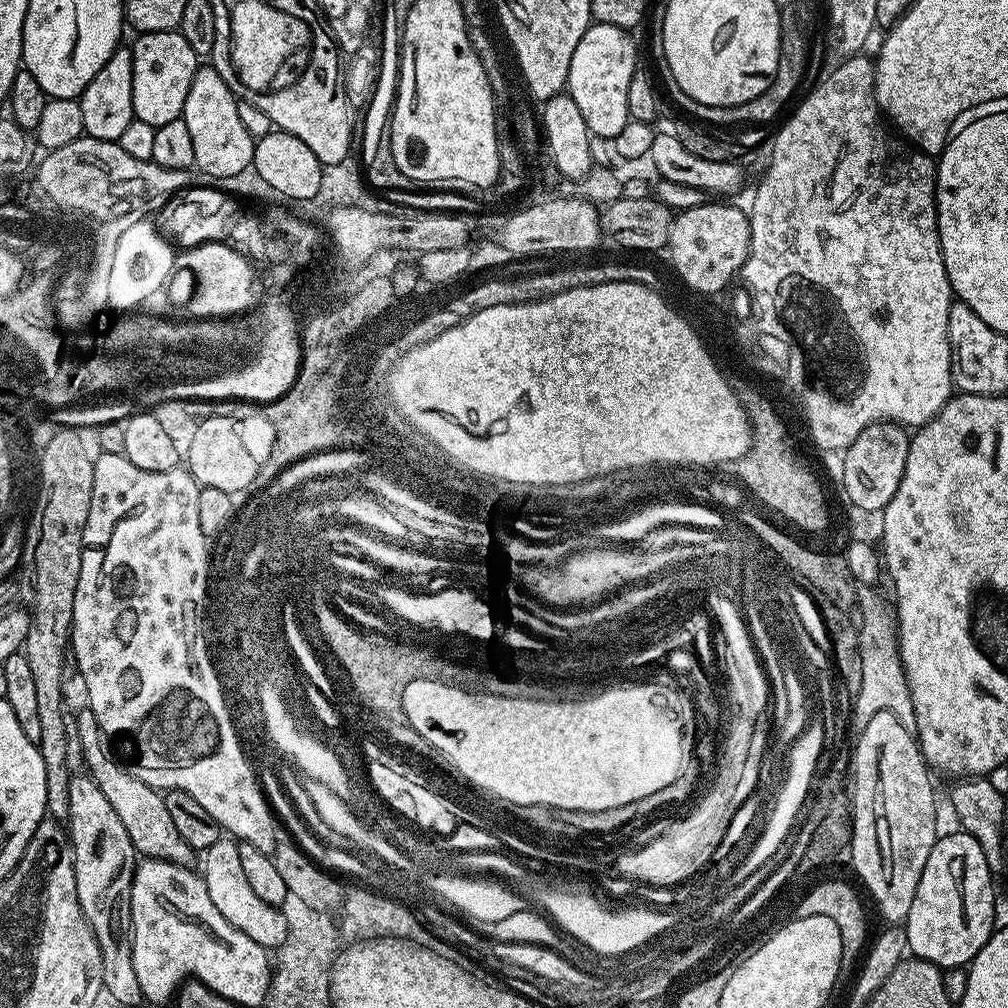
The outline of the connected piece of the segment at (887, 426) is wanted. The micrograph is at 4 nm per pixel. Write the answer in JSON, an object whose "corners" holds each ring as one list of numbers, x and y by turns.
{"corners":[[892,421,871,424,862,430,862,434,843,453,845,464,842,490,845,490,851,505,872,512,884,510,897,493,898,483,905,472,910,440,909,431]]}

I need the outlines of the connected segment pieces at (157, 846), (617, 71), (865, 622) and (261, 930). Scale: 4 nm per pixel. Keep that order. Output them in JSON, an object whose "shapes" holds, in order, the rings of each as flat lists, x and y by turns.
{"shapes":[[[86,706,81,707,81,712,77,714,76,724,74,720,74,736,75,739,76,736,80,739,80,752,84,755,85,766,88,767,85,768,87,775,91,776,94,782,98,782,98,790,102,790,110,806,114,806,114,814,118,814,122,826,126,826,126,834,130,834,130,842,137,853,149,860,168,860,172,864,191,865,194,850,186,846,182,834,174,830,174,822,166,810,163,795,124,769,124,765,106,747,98,722]],[[593,22,586,34,578,42,574,50,574,58,570,58,570,74,566,85,567,95,574,98,578,110,582,110,582,118,586,118,586,126,593,137,611,138,622,131,622,126,629,122,628,107,626,106,626,90,630,90,630,78,636,72,636,44,631,40,629,33,618,26,597,24]],[[861,585,855,593,861,626,857,631,857,648,861,655,862,684,858,690,855,719,869,721,878,713,893,713,906,729,915,731,917,716,910,698,904,668,900,664,898,623,891,607,869,585]],[[222,838,214,842,214,846,203,849,204,872,202,879,206,890,210,894,210,902,218,906,218,914,230,922,246,938,254,938,263,948,269,950,279,949,281,944,286,942,287,938,287,918,283,916,279,907,262,902,258,894,250,886,246,879,246,873,242,871,242,861,238,859,238,843,232,838]]]}

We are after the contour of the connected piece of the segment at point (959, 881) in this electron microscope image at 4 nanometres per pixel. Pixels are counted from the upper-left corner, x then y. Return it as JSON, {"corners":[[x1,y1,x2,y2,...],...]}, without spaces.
{"corners":[[937,842,930,850,930,858,926,858,922,878,918,878,914,902,910,902,906,921,909,953,917,960,937,964,941,970,971,964,998,924,996,892,992,889,994,874,988,868,986,854,971,851]]}

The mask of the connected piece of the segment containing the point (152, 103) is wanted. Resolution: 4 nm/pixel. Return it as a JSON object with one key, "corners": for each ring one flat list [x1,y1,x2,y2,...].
{"corners":[[179,30,171,32,141,32,130,44,134,62,134,98,132,114,135,119,150,122,161,128,166,122,174,122,184,115,186,94,190,94,190,82,198,67,198,58,190,50,190,42,182,38]]}

